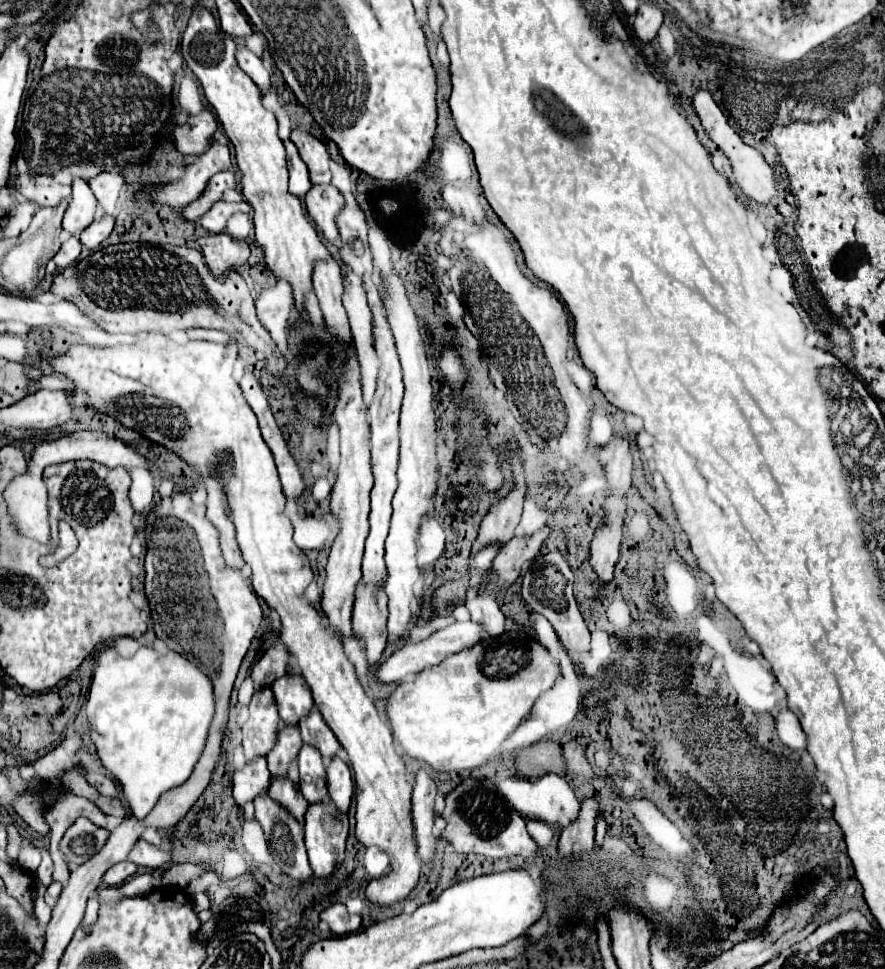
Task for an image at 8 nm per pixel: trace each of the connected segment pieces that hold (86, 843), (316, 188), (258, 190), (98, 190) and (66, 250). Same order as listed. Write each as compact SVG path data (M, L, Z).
M78 819L62 837L60 851L68 863L80 865L94 857L102 845L106 845L106 837L108 829L94 825L90 819Z
M312 185L312 189L306 193L306 211L314 219L314 223L320 227L326 239L338 237L336 227L336 215L338 209L344 207L344 197L334 185Z
M196 4L182 35L182 57L188 69L202 83L208 103L216 111L228 139L234 143L236 165L242 173L242 193L254 207L256 243L264 249L266 265L276 279L290 283L296 309L304 313L306 295L312 291L314 265L316 261L330 259L330 253L320 241L312 223L306 219L300 199L288 191L286 151L278 137L278 123L274 113L264 109L260 89L246 73L242 73L242 69L238 69L236 41L222 29L216 29L216 19L211 12Z
M102 171L90 179L90 189L94 189L98 203L108 215L114 213L114 205L118 201L122 187L124 187L124 177L118 171Z
M70 237L62 243L60 251L54 255L54 261L58 265L58 269L64 269L68 265L74 265L80 257L80 251L82 251L82 243L78 237Z

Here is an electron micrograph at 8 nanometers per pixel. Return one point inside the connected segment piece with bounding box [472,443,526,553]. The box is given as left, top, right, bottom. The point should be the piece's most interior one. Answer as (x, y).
(499, 524)

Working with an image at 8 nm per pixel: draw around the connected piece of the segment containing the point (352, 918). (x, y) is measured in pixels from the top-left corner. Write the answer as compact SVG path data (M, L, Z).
M336 903L336 905L330 905L328 909L324 909L320 913L320 919L324 923L328 923L328 927L334 935L354 933L354 931L358 931L360 921L362 921L360 915L350 915L342 903Z

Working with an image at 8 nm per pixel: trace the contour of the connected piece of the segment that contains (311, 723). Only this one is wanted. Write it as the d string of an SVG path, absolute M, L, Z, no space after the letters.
M312 711L304 721L300 721L298 727L300 727L300 735L304 743L318 749L324 763L330 763L342 749L336 735L332 733L332 729L326 725L324 717L318 711Z

